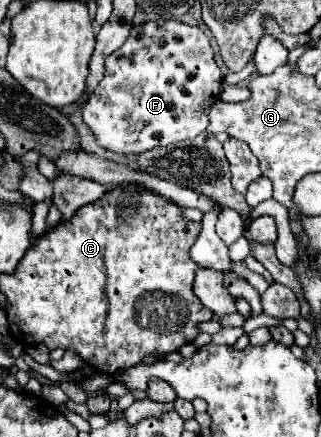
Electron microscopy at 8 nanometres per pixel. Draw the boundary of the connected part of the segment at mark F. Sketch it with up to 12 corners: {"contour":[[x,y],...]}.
{"contour":[[149,20],[83,106],[119,154],[191,140],[221,94],[199,26]]}

